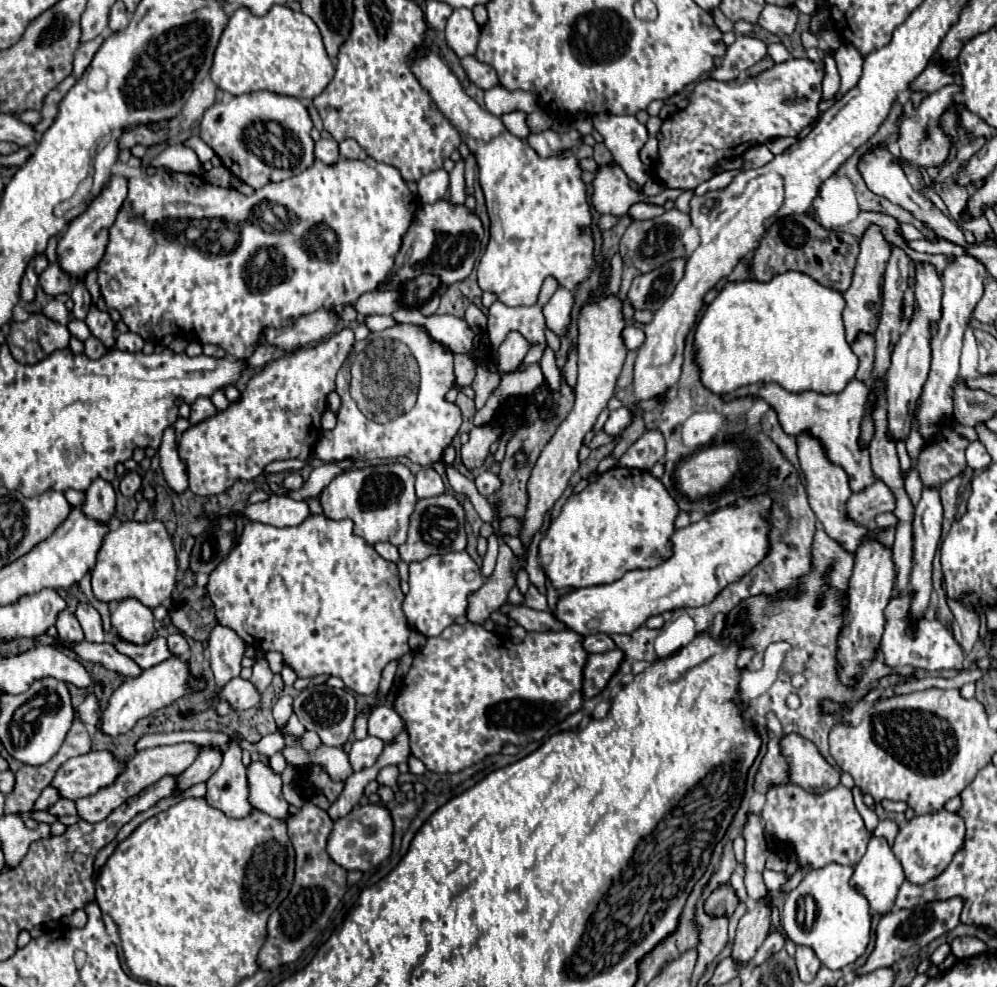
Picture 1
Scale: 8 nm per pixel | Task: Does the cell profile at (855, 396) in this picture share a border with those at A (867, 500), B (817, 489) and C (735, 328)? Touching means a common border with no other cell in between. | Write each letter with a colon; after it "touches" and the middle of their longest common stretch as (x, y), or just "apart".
A: touches (865, 487)
B: touches (828, 456)
C: touches (796, 392)

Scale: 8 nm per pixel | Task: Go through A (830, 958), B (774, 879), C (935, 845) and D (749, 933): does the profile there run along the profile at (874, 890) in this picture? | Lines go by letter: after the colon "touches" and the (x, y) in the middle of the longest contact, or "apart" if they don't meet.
A: touches (856, 888)
B: apart
C: touches (899, 861)
D: apart

